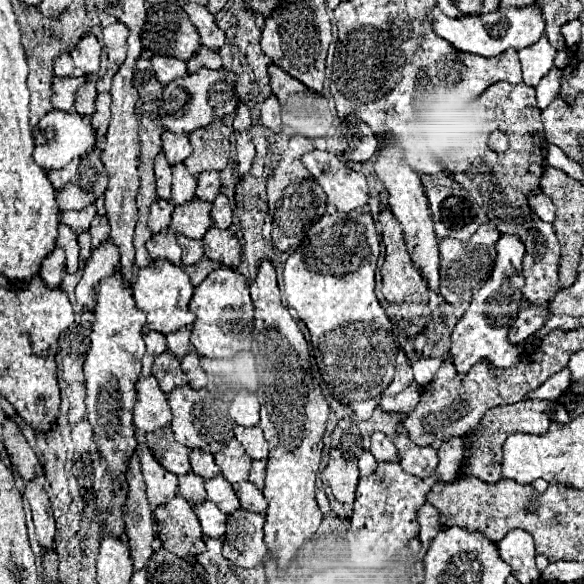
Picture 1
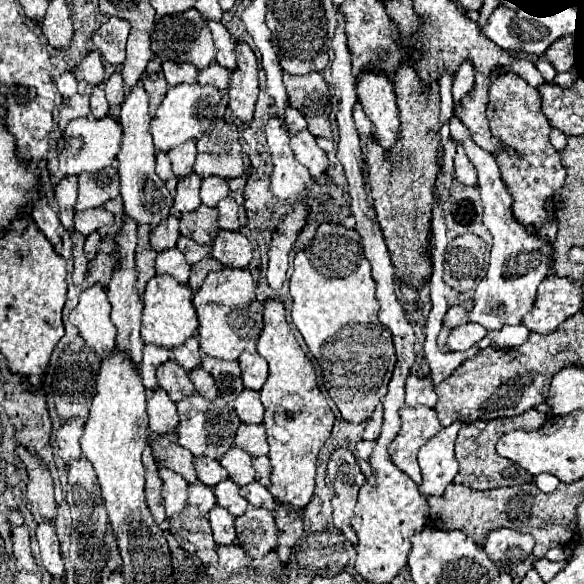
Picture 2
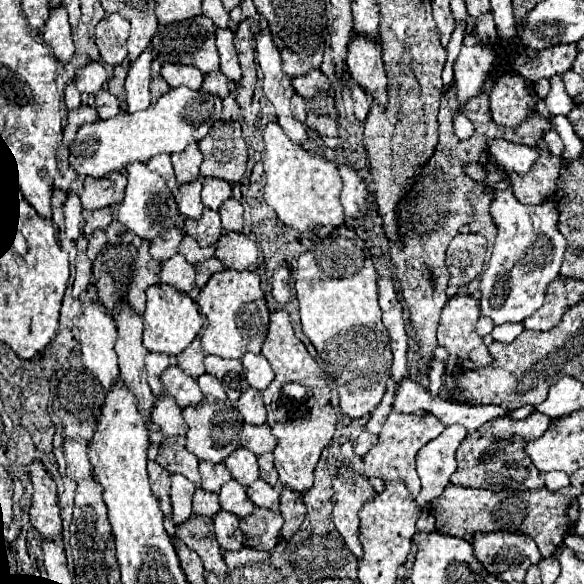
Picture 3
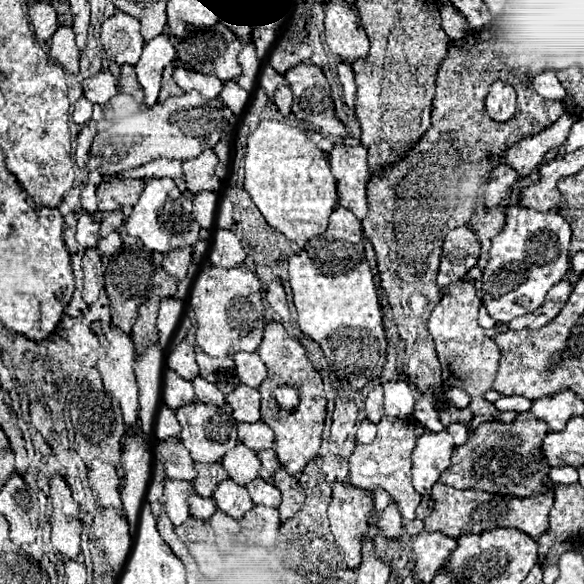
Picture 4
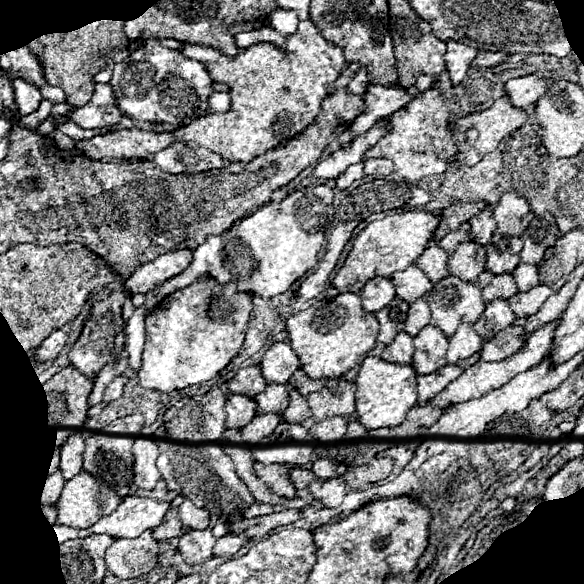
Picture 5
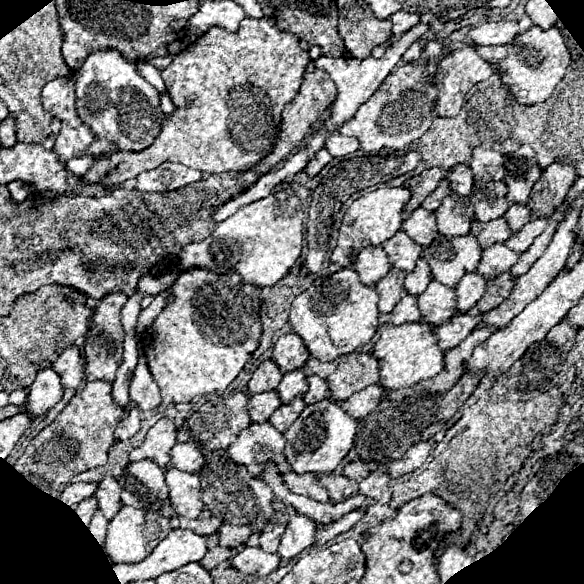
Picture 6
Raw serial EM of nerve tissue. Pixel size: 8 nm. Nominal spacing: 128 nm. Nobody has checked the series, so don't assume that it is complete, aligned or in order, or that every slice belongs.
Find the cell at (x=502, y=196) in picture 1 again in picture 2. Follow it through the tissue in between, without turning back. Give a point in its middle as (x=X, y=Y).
(x=532, y=171)

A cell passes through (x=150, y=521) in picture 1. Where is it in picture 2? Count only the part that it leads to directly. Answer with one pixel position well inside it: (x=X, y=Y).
(x=154, y=482)

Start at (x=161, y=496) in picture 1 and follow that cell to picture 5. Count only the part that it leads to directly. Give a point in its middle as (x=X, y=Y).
(x=522, y=304)

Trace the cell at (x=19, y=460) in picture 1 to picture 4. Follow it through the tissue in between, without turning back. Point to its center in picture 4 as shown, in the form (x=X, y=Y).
(x=66, y=524)

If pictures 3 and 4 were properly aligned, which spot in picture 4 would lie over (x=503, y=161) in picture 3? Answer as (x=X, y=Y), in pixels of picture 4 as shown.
(x=498, y=160)

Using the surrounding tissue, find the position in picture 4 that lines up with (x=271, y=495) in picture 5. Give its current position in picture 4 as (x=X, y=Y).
(x=112, y=182)

